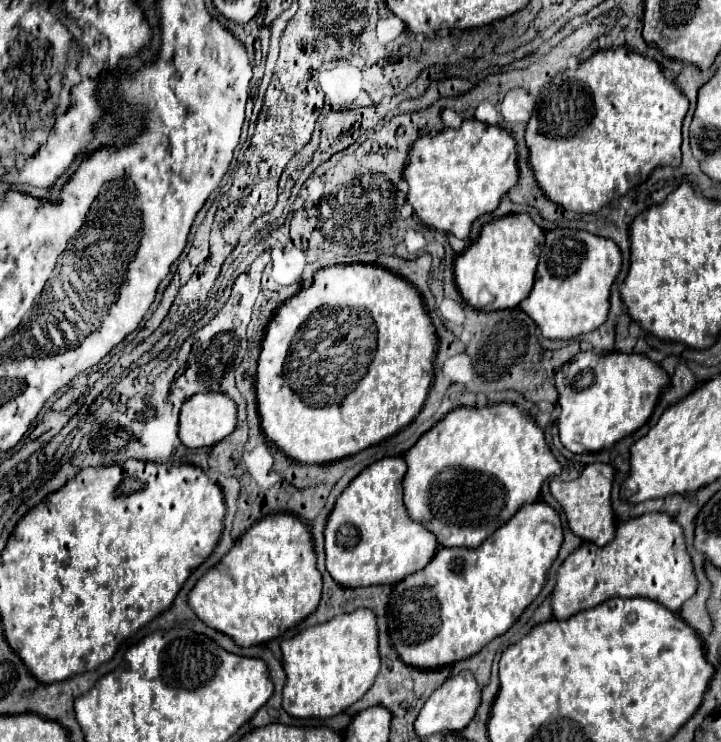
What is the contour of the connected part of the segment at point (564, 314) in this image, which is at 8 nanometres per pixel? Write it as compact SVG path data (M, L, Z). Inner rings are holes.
M572 228L548 230L536 268L534 288L530 296L520 302L520 308L536 322L544 338L568 340L592 332L608 318L610 288L620 266L622 256L612 240Z

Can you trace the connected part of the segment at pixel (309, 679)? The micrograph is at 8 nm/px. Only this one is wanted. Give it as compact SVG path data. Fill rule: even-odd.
M372 610L340 614L282 642L286 672L282 708L294 718L330 718L344 712L370 690L380 670L378 628Z

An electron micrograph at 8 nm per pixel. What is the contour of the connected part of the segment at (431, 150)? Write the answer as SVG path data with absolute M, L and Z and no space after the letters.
M464 120L458 130L444 128L434 136L422 134L412 142L406 158L404 180L410 184L406 200L412 204L414 214L428 228L454 234L456 238L468 238L472 222L488 212L494 212L500 204L500 198L516 184L516 142L512 134L500 126L488 126L478 120Z

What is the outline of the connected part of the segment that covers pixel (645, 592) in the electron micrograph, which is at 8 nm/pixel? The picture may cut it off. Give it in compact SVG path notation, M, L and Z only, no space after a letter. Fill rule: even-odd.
M654 512L620 522L616 538L602 548L592 542L580 544L558 568L552 592L552 612L554 618L564 620L618 596L650 598L664 604L668 610L678 612L694 592L696 576L684 546L682 528L668 514Z

